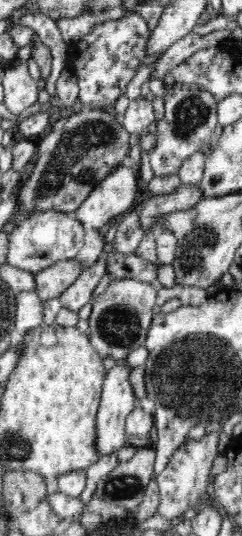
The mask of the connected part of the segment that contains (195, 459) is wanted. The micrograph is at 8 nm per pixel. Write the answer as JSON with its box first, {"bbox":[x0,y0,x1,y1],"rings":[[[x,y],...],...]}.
{"bbox":[155,431,219,519],"rings":[[[219,431],[205,434],[198,441],[185,440],[182,447],[179,447],[172,457],[171,463],[164,468],[164,471],[155,475],[159,485],[159,503],[155,512],[158,517],[174,519],[186,509],[194,507],[201,497],[209,493],[211,489],[210,471],[219,455],[216,447],[218,433]]]}

